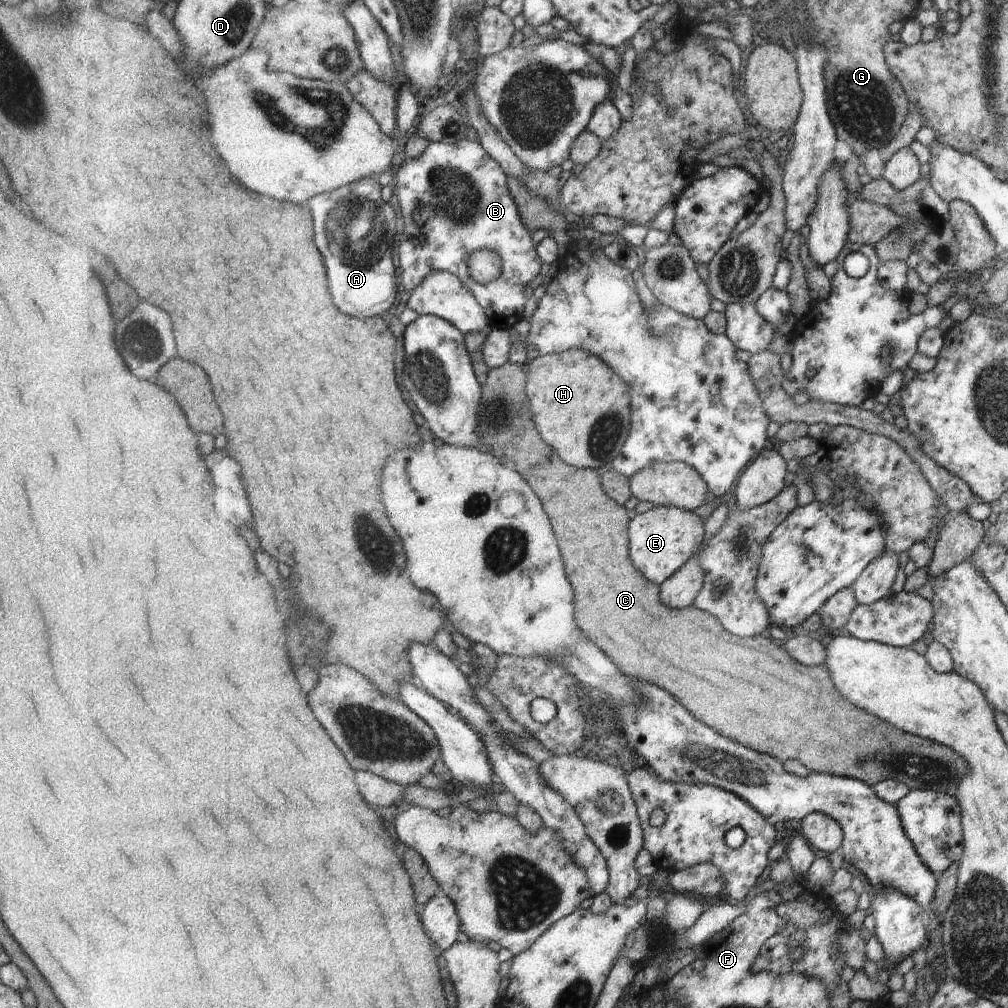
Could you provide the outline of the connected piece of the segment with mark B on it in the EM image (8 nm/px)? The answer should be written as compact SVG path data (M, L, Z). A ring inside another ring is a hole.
M463 139L452 145L432 142L418 157L408 157L395 175L396 184L393 189L404 219L401 242L398 245L399 272L397 277L401 290L411 292L419 287L424 282L424 278L433 271L449 271L458 276L459 280L462 280L463 284L476 296L493 326L508 331L515 328L515 324L521 322L523 318L525 290L543 270L543 262L538 255L533 232L524 223L520 209L512 197L508 185L509 176L504 168L479 141ZM419 205L431 205L435 209L434 217L423 226L419 226L412 215ZM484 248L497 251L503 261L501 276L488 285L478 283L471 276L468 267L471 254Z

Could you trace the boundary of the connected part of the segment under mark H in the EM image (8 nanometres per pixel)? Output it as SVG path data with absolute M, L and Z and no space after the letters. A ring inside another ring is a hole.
M585 349L541 355L528 368L526 392L535 424L567 463L598 469L621 454L632 427L630 386L600 356Z

